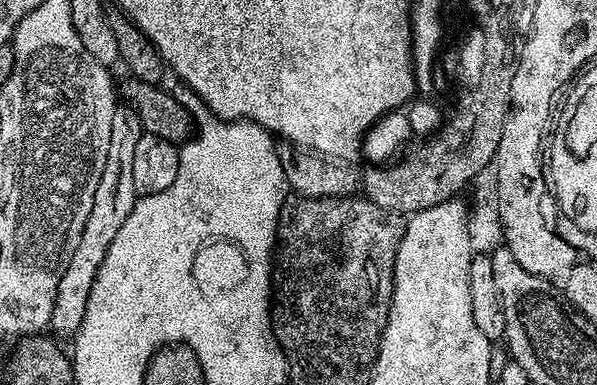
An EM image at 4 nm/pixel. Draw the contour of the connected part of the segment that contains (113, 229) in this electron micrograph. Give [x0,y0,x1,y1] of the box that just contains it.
[50,107,141,338]

